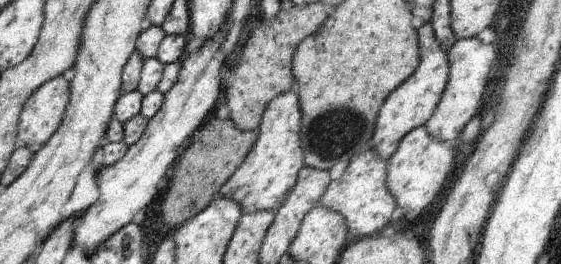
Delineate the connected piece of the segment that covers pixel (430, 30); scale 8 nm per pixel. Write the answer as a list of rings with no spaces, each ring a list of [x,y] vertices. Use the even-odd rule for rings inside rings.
[[[432,22],[425,23],[418,30],[421,52],[420,66],[417,71],[401,87],[398,87],[384,103],[376,121],[376,128],[370,141],[370,150],[376,152],[383,160],[388,161],[396,153],[404,137],[413,130],[427,125],[432,118],[446,87],[450,76],[448,54],[441,49],[437,41],[436,31]]]

